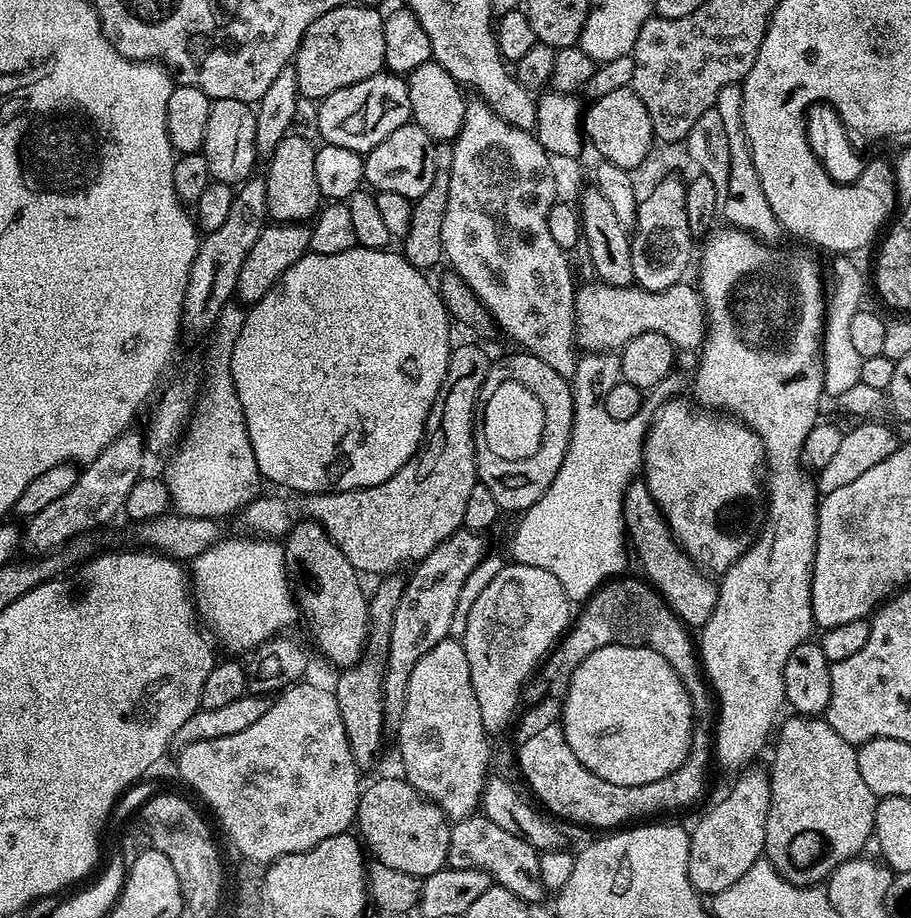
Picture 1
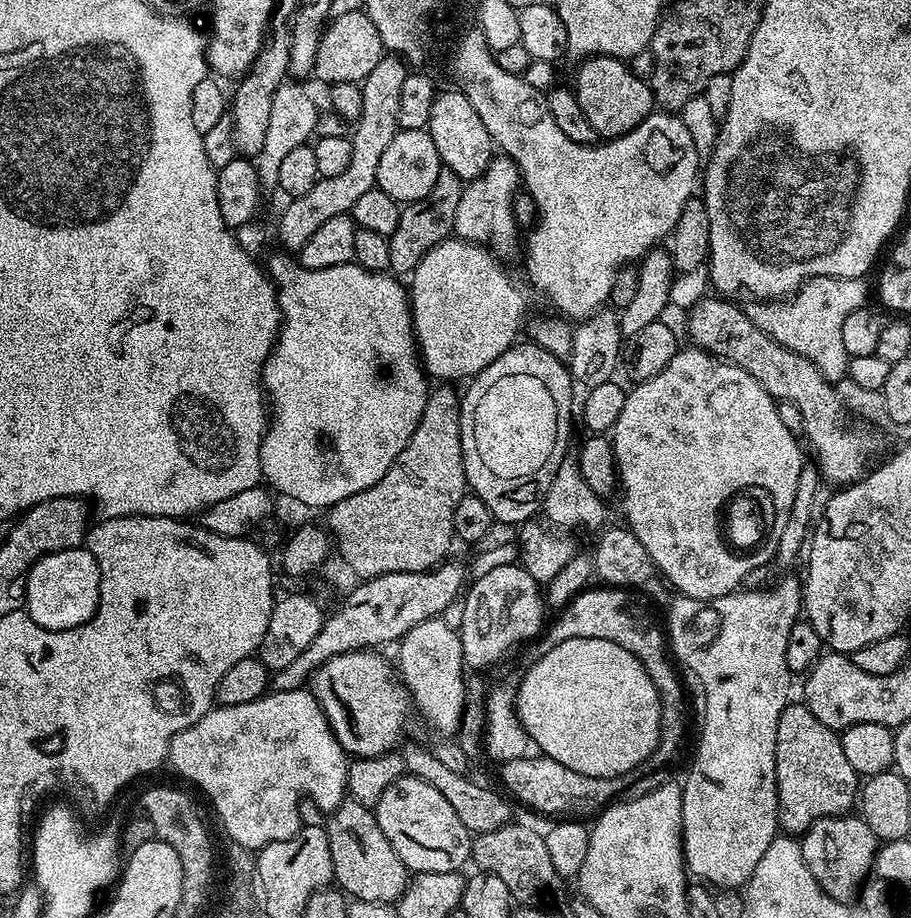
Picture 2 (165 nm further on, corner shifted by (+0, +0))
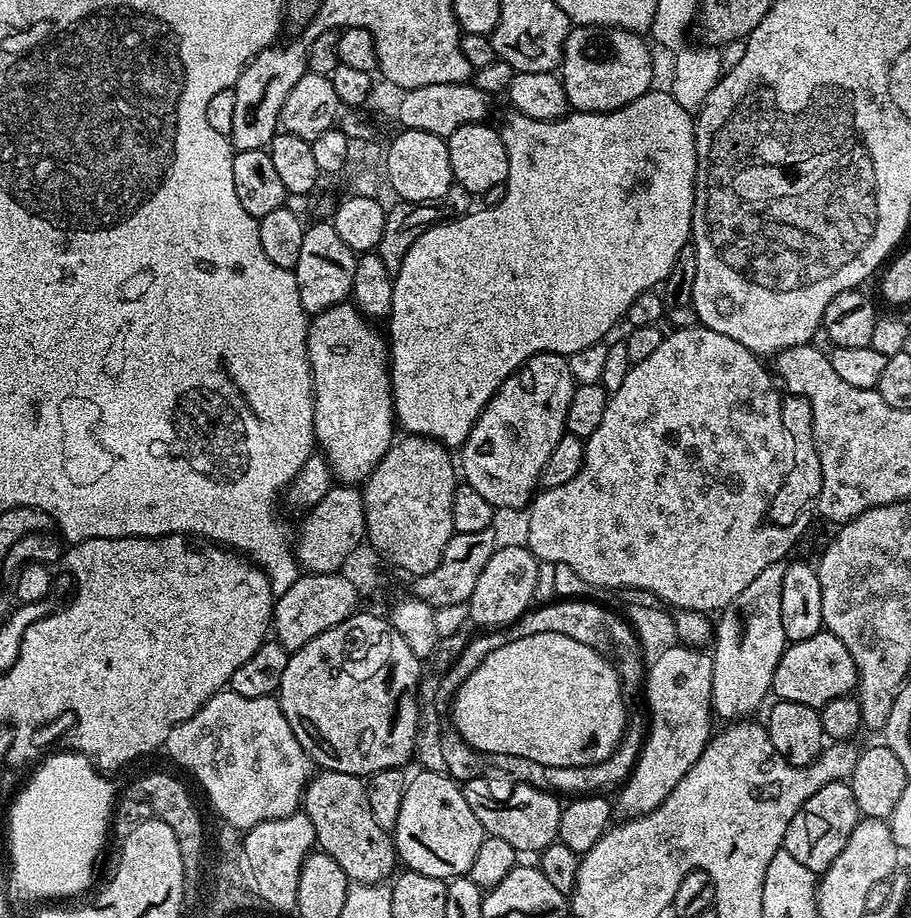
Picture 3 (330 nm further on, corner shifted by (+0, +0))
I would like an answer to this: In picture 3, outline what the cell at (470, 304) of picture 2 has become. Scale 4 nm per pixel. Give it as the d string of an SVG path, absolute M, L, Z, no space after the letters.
M649 90L643 96L639 96L634 102L619 108L616 112L577 112L572 110L569 111L567 116L560 117L559 120L535 120L515 110L509 111L509 113L509 116L501 124L498 124L498 131L502 142L506 146L506 158L508 159L508 178L502 188L504 197L493 208L484 208L481 212L468 212L465 216L460 216L457 220L450 221L449 224L441 222L433 226L433 228L428 228L426 234L419 236L414 242L414 246L410 246L410 250L406 250L406 258L402 258L402 266L395 272L392 282L394 298L392 299L392 312L386 318L386 324L388 324L386 336L390 341L392 405L396 411L396 423L401 429L404 428L403 431L405 433L414 436L429 436L430 439L438 441L439 444L443 444L449 450L456 450L463 446L470 434L470 430L478 422L482 410L488 405L490 398L494 398L494 394L500 389L502 382L506 382L506 378L510 378L510 374L518 371L530 357L537 356L543 352L553 352L559 356L570 357L578 350L586 350L586 346L594 346L601 343L605 339L604 335L619 320L623 321L627 317L630 306L634 302L634 298L638 298L638 294L651 292L657 286L663 285L664 280L670 274L670 270L678 258L678 254L682 249L689 247L692 234L692 211L694 210L694 190L696 189L696 126L693 113L687 112L682 106L678 106L678 102L672 97L672 93L660 93L655 90Z

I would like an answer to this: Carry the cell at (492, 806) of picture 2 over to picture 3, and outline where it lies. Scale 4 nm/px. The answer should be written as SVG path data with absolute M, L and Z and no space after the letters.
M517 784L501 804L496 804L494 797L487 796L474 787L476 786L469 787L464 794L466 802L470 802L470 810L474 810L474 818L478 818L487 835L510 842L510 846L514 846L517 853L538 854L559 837L562 804L561 801L556 801L559 799L551 791L543 787Z

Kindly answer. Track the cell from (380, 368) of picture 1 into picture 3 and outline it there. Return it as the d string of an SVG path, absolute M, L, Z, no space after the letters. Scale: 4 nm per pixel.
M355 303L335 304L332 308L311 317L308 325L308 357L312 371L314 402L314 434L316 444L332 467L333 477L345 485L359 485L368 479L382 462L394 443L392 431L397 431L396 411L392 405L392 378L390 375L390 344L375 328Z

